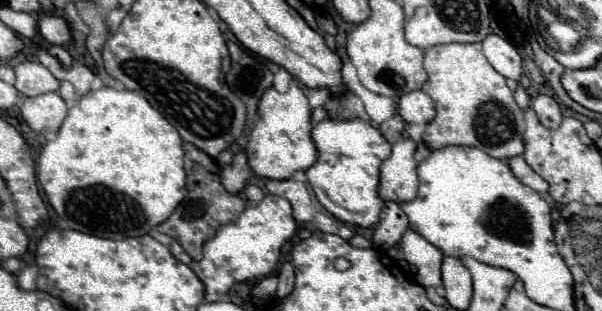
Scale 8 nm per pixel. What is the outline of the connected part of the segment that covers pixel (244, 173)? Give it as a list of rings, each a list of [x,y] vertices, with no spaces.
[[[236,153],[232,163],[222,169],[222,185],[226,187],[228,193],[240,195],[242,189],[246,187],[248,179],[250,179],[250,175],[252,175],[252,171],[248,167],[246,155],[244,153]]]

